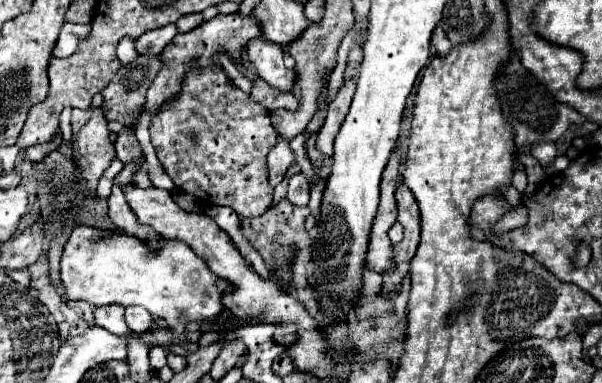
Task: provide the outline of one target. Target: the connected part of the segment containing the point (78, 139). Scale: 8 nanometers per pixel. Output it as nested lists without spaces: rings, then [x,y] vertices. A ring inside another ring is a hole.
[[[72,108],[72,152],[80,164],[80,178],[86,182],[82,190],[86,196],[96,194],[96,184],[104,170],[110,166],[114,154],[114,144],[110,140],[108,122],[102,108],[76,110]]]

